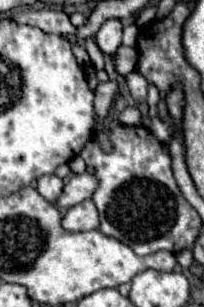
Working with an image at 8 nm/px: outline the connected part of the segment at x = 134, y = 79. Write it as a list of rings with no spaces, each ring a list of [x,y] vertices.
[[[132,71],[132,73],[126,77],[126,83],[128,83],[130,95],[134,97],[134,101],[136,101],[136,103],[146,101],[146,93],[148,93],[148,81],[144,81],[144,77],[140,77],[140,73]]]

